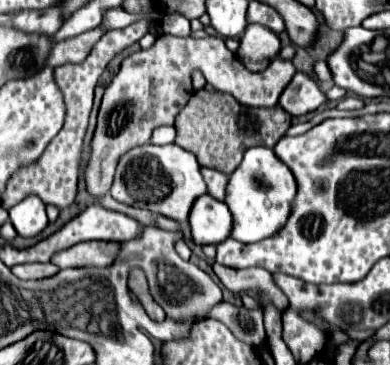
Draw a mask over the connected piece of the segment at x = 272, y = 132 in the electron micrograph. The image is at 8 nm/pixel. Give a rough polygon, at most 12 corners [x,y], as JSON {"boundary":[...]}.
{"boundary":[[197,90],[175,118],[175,144],[231,174],[251,146],[291,126],[281,108],[249,108]]}

